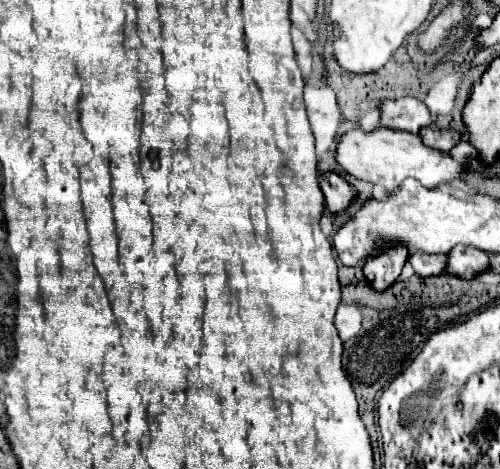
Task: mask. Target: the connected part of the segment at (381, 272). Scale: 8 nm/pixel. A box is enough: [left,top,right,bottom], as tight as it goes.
[364,245,408,291]

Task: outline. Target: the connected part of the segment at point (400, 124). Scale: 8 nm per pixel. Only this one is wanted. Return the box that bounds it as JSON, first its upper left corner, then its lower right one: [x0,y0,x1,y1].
[380,97,432,133]

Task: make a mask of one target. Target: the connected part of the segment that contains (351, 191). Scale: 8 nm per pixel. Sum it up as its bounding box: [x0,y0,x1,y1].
[322,173,358,213]

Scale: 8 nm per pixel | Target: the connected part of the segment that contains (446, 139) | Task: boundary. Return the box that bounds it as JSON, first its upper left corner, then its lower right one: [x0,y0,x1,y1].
[420,127,462,151]

